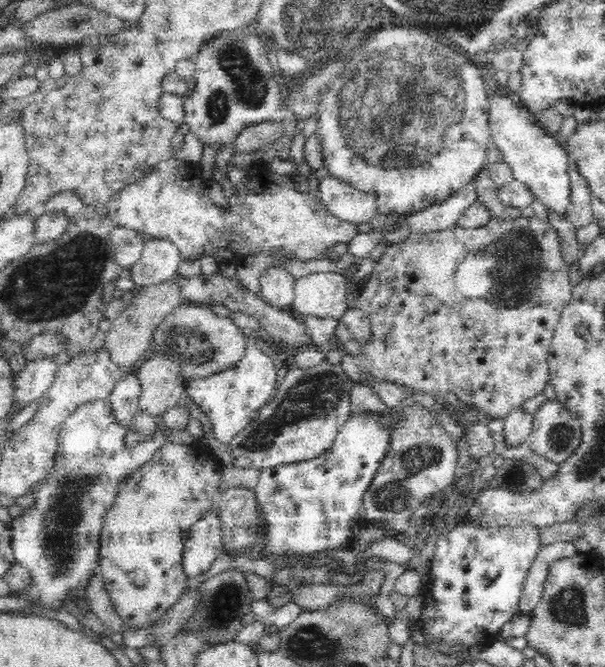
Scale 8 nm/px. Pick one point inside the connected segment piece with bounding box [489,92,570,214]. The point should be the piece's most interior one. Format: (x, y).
(537, 158)

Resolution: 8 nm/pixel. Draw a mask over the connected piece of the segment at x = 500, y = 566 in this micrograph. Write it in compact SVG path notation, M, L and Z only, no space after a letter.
M455 524L448 533L439 537L430 561L430 596L424 598L423 611L418 619L420 629L426 633L427 646L430 643L438 647L490 646L498 638L502 626L520 611L519 602L524 584L541 545L538 527L534 525L461 529Z

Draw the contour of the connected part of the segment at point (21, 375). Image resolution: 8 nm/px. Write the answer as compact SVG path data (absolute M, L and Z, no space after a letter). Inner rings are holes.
M47 354L27 362L24 368L14 376L13 409L20 405L24 407L36 398L43 398L54 382L59 366L54 362L54 356Z

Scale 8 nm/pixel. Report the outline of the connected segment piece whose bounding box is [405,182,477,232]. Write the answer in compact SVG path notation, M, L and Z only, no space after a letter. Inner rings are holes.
M474 182L468 183L456 193L452 194L450 198L444 200L440 204L435 204L425 208L424 210L411 213L405 216L405 226L411 229L411 232L436 232L436 230L446 230L456 225L458 219L462 216L462 212L476 201L477 192Z

